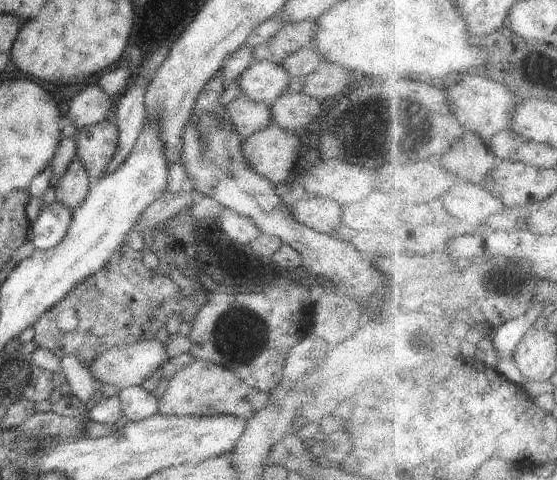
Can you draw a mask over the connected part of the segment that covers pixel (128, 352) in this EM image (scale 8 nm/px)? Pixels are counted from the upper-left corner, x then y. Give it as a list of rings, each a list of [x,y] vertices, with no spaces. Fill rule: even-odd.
[[[154,338],[142,339],[135,343],[115,346],[103,350],[97,357],[94,357],[86,368],[101,385],[115,385],[115,387],[126,388],[127,386],[141,386],[145,379],[149,378],[158,366],[169,360],[166,347]]]

